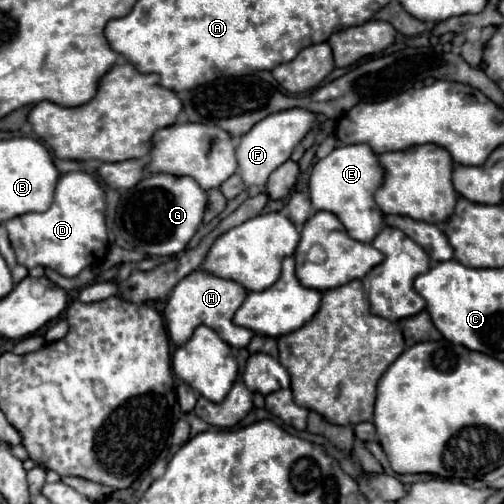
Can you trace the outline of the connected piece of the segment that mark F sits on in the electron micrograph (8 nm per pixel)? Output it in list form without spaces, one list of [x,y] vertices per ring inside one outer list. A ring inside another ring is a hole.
[[[291,108],[285,112],[269,114],[265,120],[259,120],[247,134],[241,136],[237,144],[237,174],[245,182],[245,186],[265,186],[269,174],[279,168],[285,160],[289,160],[293,148],[301,138],[317,126],[317,118],[313,112],[303,108]]]

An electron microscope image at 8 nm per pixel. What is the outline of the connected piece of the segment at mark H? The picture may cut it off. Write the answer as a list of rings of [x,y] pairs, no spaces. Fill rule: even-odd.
[[[195,270],[191,272],[189,276],[185,276],[185,280],[181,280],[169,300],[167,300],[167,306],[163,310],[163,318],[165,318],[165,324],[167,324],[167,334],[169,338],[181,346],[185,344],[185,340],[189,340],[189,336],[193,334],[193,328],[205,324],[209,328],[213,328],[221,340],[225,340],[229,346],[233,348],[245,348],[253,336],[251,330],[247,328],[241,328],[241,326],[235,326],[231,320],[233,320],[233,314],[237,312],[237,308],[243,304],[247,296],[247,290],[233,282],[233,280],[223,280],[223,278],[217,278],[205,270]]]

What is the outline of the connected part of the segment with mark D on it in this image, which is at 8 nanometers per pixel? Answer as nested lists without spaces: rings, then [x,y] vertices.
[[[63,174],[55,186],[53,204],[43,214],[23,214],[5,222],[17,262],[29,270],[35,266],[57,270],[67,278],[75,278],[83,268],[99,262],[107,254],[105,226],[105,194],[91,174]]]

